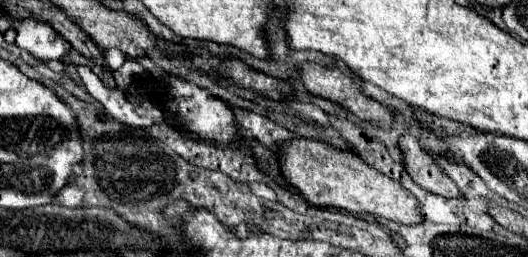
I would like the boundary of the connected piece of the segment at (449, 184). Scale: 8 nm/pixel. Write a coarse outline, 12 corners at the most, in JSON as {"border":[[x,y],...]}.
{"border":[[413,135],[399,139],[405,169],[429,193],[463,197]]}

